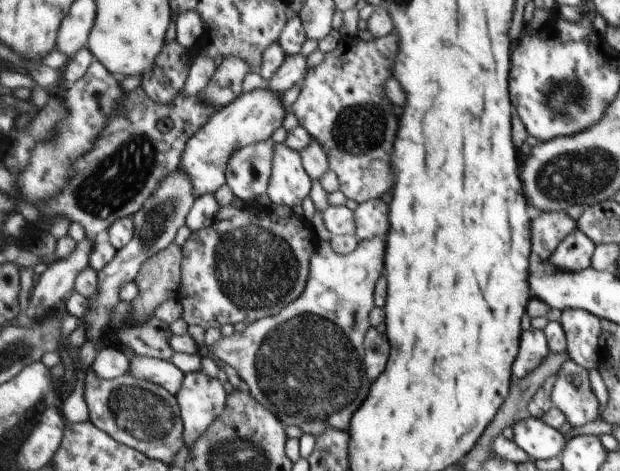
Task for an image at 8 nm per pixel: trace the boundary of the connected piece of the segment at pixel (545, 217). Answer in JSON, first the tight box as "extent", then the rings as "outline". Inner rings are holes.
{"extent":[531,212,576,265],"outline":[[[539,212],[531,219],[531,255],[533,265],[545,262],[563,239],[576,229],[576,223],[565,212]]]}

